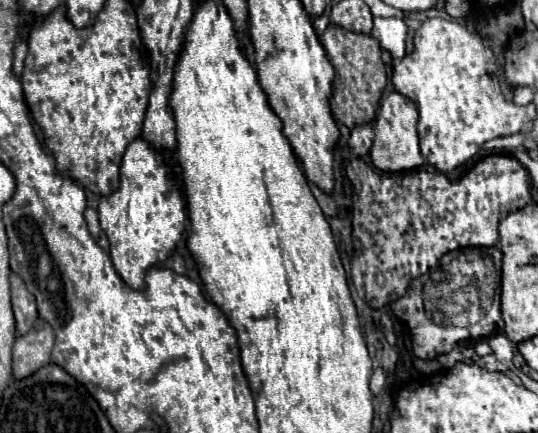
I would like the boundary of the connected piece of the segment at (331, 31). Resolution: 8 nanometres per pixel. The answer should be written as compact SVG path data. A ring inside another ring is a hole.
M330 24L326 32L320 36L320 42L328 54L330 64L336 70L334 78L334 94L330 100L332 114L338 122L348 128L356 128L368 124L376 116L376 108L386 86L386 66L380 58L380 44L370 34L358 34L344 30L336 24Z

